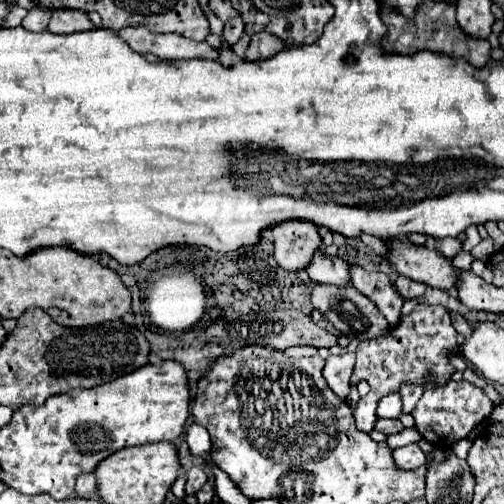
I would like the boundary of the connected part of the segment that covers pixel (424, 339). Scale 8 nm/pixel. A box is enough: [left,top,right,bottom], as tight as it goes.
[350,304,460,432]

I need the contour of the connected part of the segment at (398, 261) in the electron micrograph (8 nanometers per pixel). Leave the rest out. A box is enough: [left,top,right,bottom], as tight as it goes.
[388,240,460,290]

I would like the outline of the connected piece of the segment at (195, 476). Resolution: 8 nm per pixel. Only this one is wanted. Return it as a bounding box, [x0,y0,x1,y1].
[186,468,208,496]

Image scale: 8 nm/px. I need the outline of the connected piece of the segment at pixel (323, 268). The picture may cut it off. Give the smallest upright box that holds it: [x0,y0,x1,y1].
[306,250,350,286]

